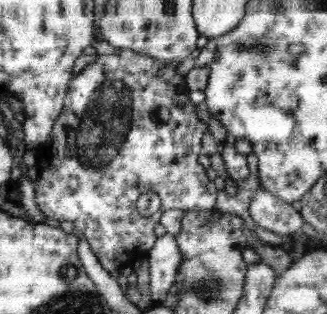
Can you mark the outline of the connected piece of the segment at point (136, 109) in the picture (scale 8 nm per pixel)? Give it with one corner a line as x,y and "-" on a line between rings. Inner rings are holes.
116,49
116,52
114,54
108,54
108,55
98,55
94,57
92,63
89,63
85,69
81,70
78,74
75,74
73,79
71,79
69,83
69,87
66,93
65,98
65,107
63,108
62,114
59,115
59,117
55,120
54,126
52,127
51,133
49,137
46,139
46,141
43,143
43,145
40,148
40,155
41,155
41,163
39,167
39,176
36,182
34,182
34,191
35,191
35,198
36,205
38,205
38,208
43,211
44,215
46,217
50,217
51,219
57,219
57,221
62,222
65,226
68,226
69,228
75,228
79,229
81,231
82,235
84,235
85,239
89,241
89,245
91,249
93,250
93,253
98,257
99,261
101,262
101,265
103,268
105,268
113,277
113,279
117,279
119,277
119,274
121,272
121,269
124,267
124,261
127,259
128,256
133,256
133,259
139,258
145,258
148,257
148,253
150,252
150,249
153,247
153,244
156,242
156,239
158,238
155,235
155,232
153,232
153,228
157,223
160,223
161,215
165,213
167,210
193,210
197,212
199,215
205,213
206,209
212,209
217,207
217,195
218,191
215,188
215,184
213,181
209,181
207,175
206,175
206,169
199,164
199,161
197,160
197,156
199,155
199,152
202,150
202,137
207,133
207,130
210,131
209,126
206,123
203,123
196,114
196,105
193,104
193,102
190,102
188,98
188,94
190,90
186,86
185,76
181,75
177,72
177,67
179,68
180,62
177,61
159,61
155,59
151,55
143,55
141,52
133,51
132,49
-
147,192
155,192
157,195
159,195
161,199
161,207
159,211
156,214
153,214
152,216
145,218
137,212
137,207
135,207
135,202
137,201
137,198
142,193

